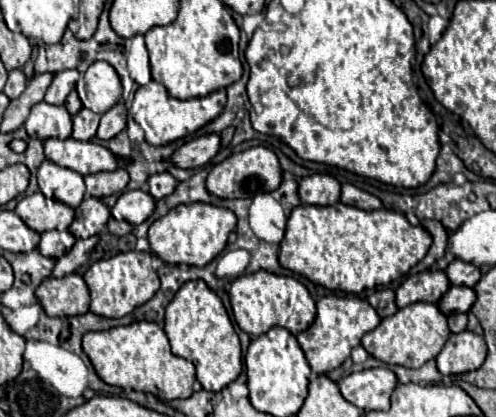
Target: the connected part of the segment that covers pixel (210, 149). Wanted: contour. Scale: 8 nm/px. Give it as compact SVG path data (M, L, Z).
M212 132L180 146L170 158L170 162L180 168L198 168L208 164L218 154L218 150L220 150L220 134Z

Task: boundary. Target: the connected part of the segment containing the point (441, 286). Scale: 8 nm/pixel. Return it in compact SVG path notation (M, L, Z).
M426 270L414 276L408 276L396 288L396 306L404 308L414 302L432 302L438 304L440 296L450 288L450 282L440 270Z

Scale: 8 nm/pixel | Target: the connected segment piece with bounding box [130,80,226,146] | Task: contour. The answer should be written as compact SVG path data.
M152 80L150 84L140 86L136 90L136 96L134 96L134 102L132 102L130 110L132 110L134 120L144 128L146 142L154 144L154 146L164 146L164 144L176 142L178 138L194 134L198 128L202 128L204 124L214 120L224 110L224 104L226 104L226 92L224 90L212 92L204 98L178 100L178 98L172 98L162 84Z

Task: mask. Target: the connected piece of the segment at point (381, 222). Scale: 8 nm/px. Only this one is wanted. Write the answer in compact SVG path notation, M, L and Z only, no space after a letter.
M342 202L334 206L308 206L302 204L294 208L288 218L284 240L280 242L280 264L300 276L306 276L314 284L320 284L328 290L352 292L358 294L362 290L370 290L376 286L386 286L398 278L402 278L412 266L416 266L428 252L432 244L432 234L422 226L412 226L404 214L394 210L360 210L354 206L346 206Z

